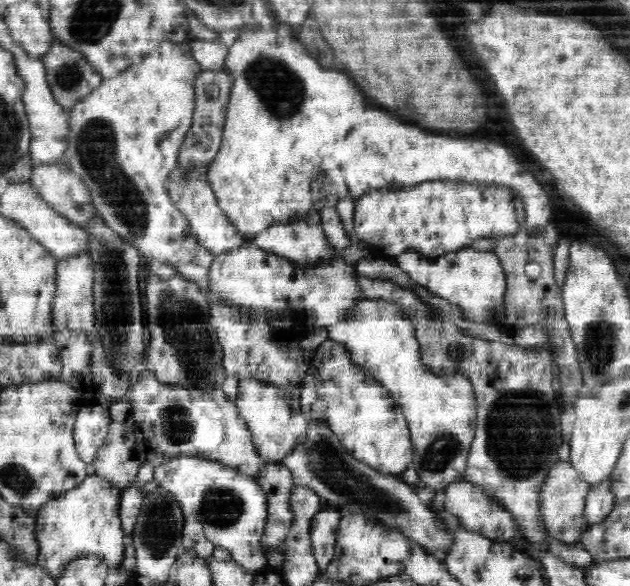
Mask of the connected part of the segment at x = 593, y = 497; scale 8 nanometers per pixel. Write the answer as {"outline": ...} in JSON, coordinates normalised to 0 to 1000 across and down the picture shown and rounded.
{"outline":[[[962,821],[940,828],[929,850],[924,882],[927,898],[933,903],[941,894],[951,894],[967,877],[975,865],[975,850]]]}

